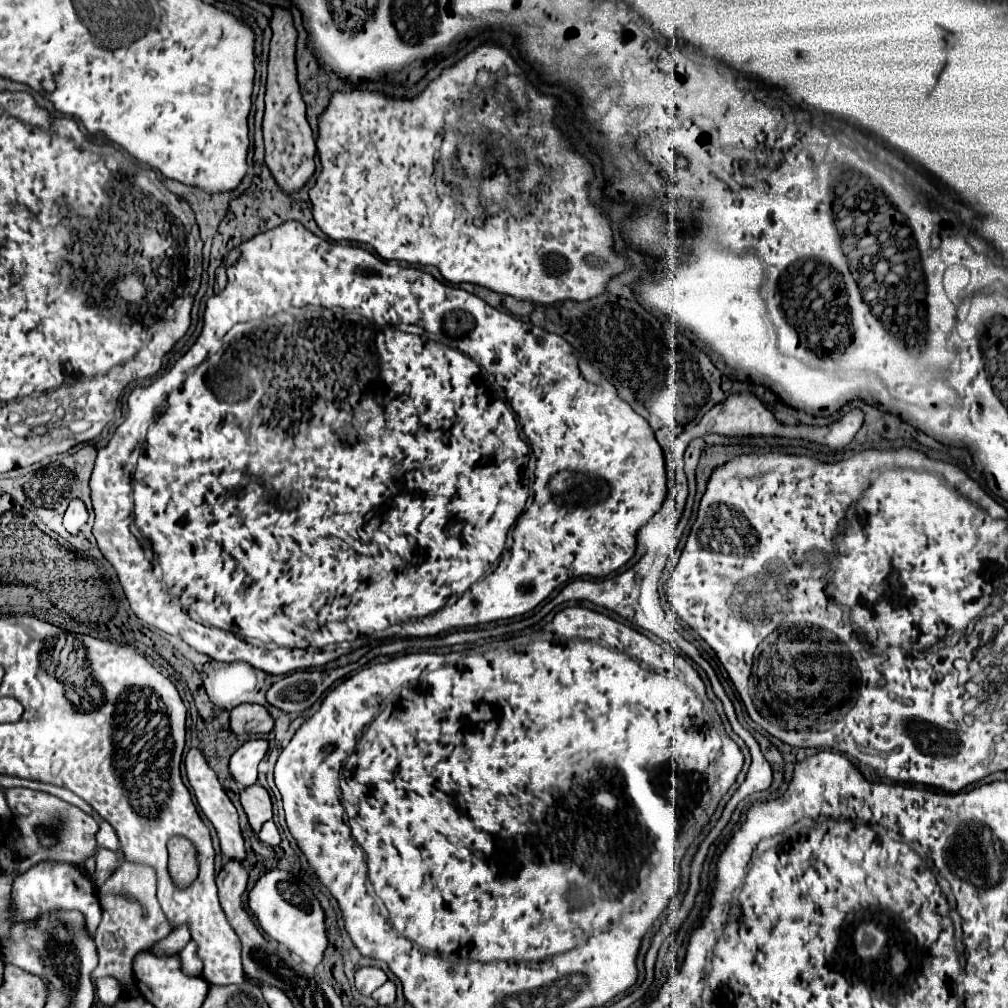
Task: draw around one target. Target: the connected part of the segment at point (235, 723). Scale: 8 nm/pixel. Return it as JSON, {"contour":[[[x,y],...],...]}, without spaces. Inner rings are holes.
{"contour":[[[241,704],[231,712],[231,730],[237,736],[257,736],[269,734],[275,722],[265,706],[259,704]]]}

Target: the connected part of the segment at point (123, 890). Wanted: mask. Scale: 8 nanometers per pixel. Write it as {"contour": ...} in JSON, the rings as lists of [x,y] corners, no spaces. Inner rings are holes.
{"contour":[[[123,862],[117,872],[101,886],[101,908],[103,908],[103,918],[101,924],[95,932],[97,940],[97,952],[99,952],[99,966],[93,970],[93,978],[105,978],[111,976],[119,980],[121,992],[127,998],[133,998],[135,990],[135,980],[133,980],[133,970],[131,962],[133,956],[153,944],[165,938],[173,930],[169,924],[167,916],[161,912],[161,906],[155,896],[155,884],[157,876],[155,870],[145,866],[145,864],[133,864],[133,862]],[[123,894],[131,896],[131,902],[123,898]]]}

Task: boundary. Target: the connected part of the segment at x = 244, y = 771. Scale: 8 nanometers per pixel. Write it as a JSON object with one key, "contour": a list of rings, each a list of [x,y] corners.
{"contour":[[[255,738],[245,742],[231,756],[229,770],[241,788],[247,788],[257,782],[257,766],[267,756],[267,752],[269,752],[269,742],[263,738]]]}

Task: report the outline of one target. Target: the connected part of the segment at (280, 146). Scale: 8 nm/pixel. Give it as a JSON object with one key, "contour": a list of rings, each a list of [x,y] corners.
{"contour":[[[275,6],[271,18],[271,52],[269,52],[269,76],[265,94],[265,118],[263,118],[263,138],[265,138],[265,162],[273,172],[277,184],[285,192],[299,190],[315,172],[315,140],[305,118],[305,102],[301,100],[297,74],[295,74],[295,40],[297,30],[289,10]]]}

